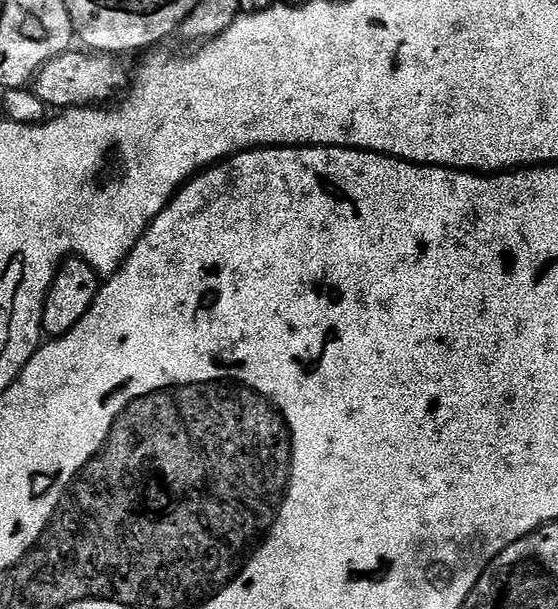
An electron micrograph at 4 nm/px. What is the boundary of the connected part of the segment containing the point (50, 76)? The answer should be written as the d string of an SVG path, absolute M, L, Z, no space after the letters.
M70 49L51 57L33 76L31 90L49 109L91 107L116 100L130 86L131 71L121 64L118 56L108 53L90 53L88 50Z

